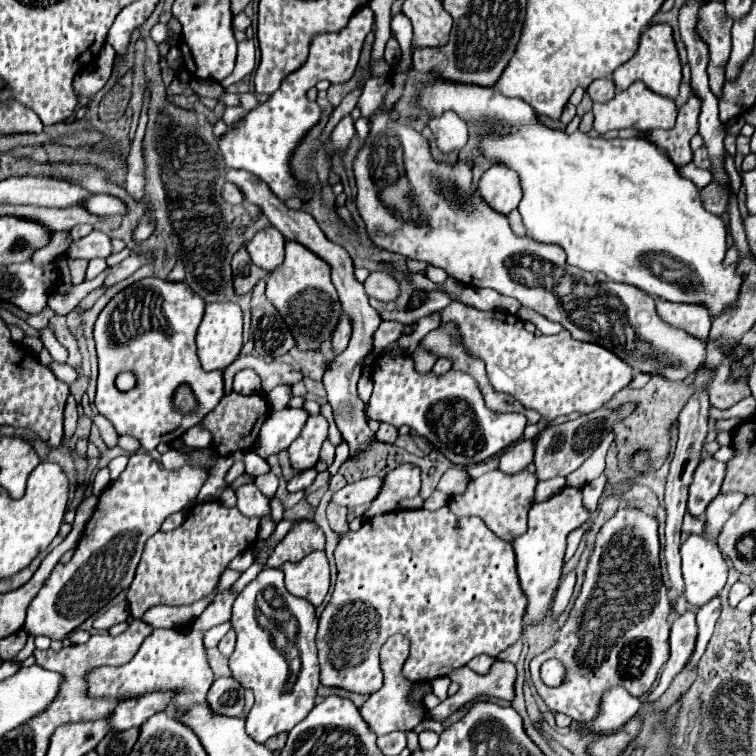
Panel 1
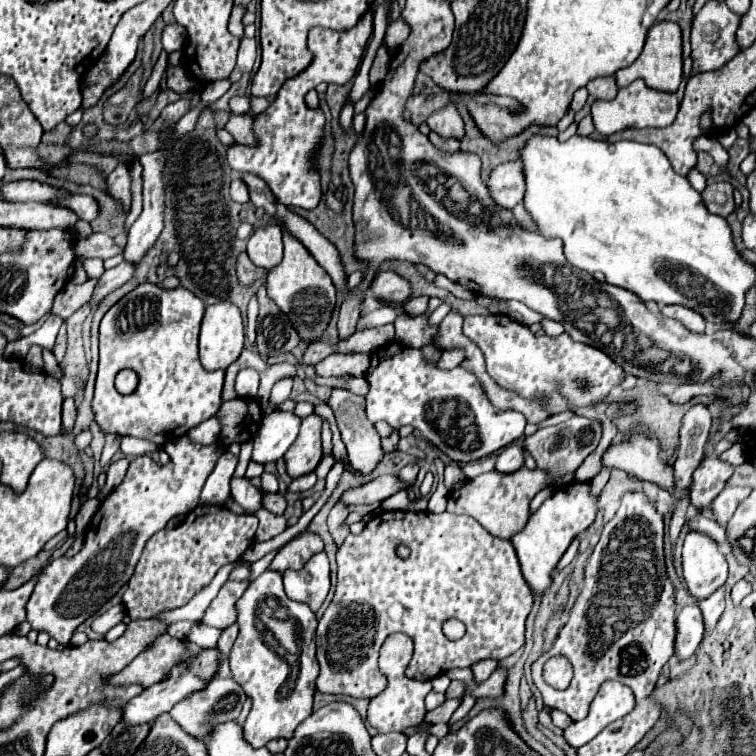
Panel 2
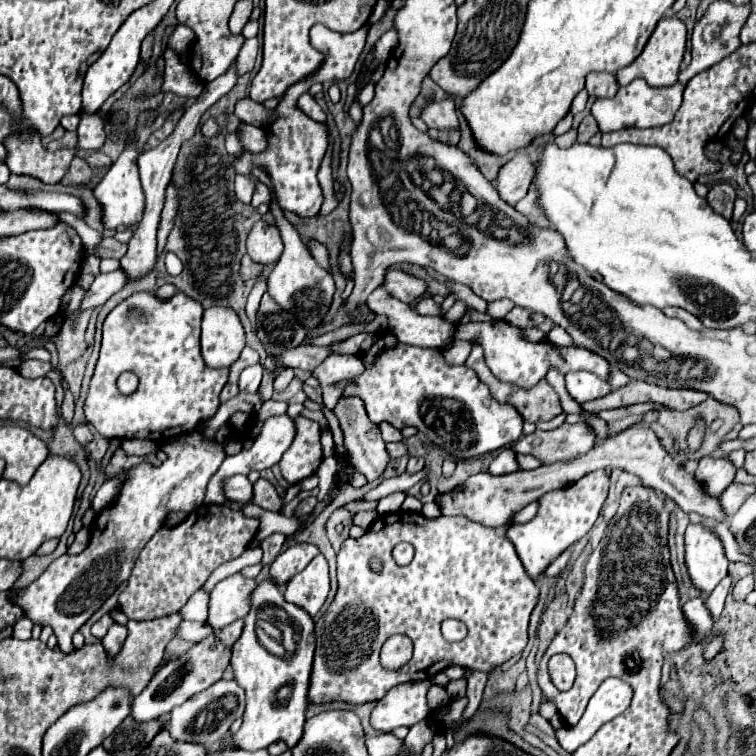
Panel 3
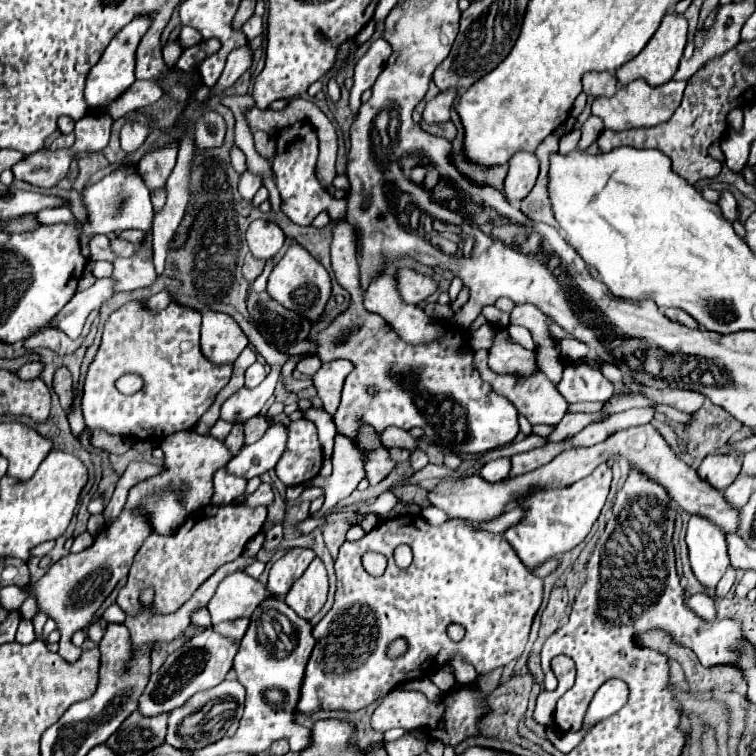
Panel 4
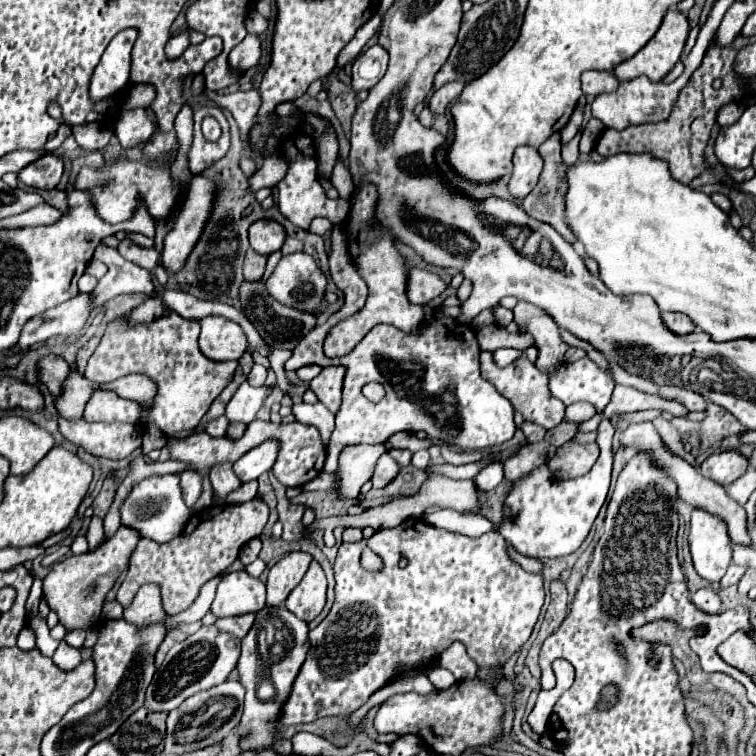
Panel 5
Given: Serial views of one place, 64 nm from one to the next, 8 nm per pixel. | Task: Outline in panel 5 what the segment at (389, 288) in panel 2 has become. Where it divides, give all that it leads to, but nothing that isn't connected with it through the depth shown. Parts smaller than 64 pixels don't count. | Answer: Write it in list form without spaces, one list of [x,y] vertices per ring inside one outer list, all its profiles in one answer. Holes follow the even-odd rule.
[[[418,268],[408,270],[406,296],[412,304],[426,304],[432,298],[440,296],[444,292],[444,288],[446,288],[446,284],[440,280],[440,276],[426,272],[426,270],[418,270]]]

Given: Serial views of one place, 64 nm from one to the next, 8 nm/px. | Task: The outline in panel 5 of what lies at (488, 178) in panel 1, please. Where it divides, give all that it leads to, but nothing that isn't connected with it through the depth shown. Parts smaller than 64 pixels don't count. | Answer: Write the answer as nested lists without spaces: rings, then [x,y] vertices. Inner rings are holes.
[[[520,146],[514,152],[512,164],[514,166],[512,166],[508,190],[510,190],[512,198],[522,200],[532,192],[532,188],[538,182],[538,176],[540,176],[540,170],[542,170],[542,158],[540,158],[538,150],[528,148],[528,146]]]

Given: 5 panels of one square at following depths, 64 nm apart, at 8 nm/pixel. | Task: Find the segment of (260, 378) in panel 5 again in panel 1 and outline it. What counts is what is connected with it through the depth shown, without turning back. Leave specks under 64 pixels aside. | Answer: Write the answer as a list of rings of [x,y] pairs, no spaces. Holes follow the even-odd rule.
[[[246,368],[234,376],[234,390],[236,392],[260,392],[260,376]]]

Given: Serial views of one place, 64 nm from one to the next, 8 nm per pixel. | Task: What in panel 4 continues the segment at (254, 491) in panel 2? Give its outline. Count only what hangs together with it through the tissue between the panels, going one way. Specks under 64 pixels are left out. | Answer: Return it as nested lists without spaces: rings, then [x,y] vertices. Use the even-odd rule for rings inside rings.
[[[220,468],[214,474],[212,504],[232,504],[236,498],[240,498],[246,492],[246,482],[248,482],[246,478],[226,474],[224,468]]]

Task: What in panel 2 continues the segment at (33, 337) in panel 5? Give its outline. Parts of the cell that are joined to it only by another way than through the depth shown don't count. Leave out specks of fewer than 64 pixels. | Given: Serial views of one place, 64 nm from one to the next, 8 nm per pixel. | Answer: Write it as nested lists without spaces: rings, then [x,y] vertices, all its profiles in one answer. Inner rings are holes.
[[[124,260],[122,264],[118,264],[116,268],[106,270],[106,272],[100,276],[100,280],[98,280],[98,286],[96,286],[96,290],[94,290],[94,298],[96,298],[96,300],[102,300],[106,294],[110,294],[112,290],[116,290],[116,288],[122,286],[124,282],[128,282],[128,280],[132,278],[134,270],[136,270],[136,264],[134,264],[134,262],[126,262],[126,260]]]

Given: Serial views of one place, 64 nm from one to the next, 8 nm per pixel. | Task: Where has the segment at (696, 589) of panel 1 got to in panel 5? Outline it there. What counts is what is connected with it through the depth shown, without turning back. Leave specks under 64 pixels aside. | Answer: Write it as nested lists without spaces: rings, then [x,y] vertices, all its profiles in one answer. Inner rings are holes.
[[[694,510],[688,546],[696,572],[708,582],[720,582],[732,558],[732,542],[726,534],[726,524],[704,510]]]

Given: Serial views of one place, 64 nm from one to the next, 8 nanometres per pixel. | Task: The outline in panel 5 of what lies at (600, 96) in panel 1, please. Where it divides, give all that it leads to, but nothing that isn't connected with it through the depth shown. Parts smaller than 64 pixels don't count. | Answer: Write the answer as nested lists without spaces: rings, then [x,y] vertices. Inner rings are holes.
[[[584,72],[582,74],[582,92],[584,94],[604,94],[614,92],[618,88],[618,78],[612,72]]]

